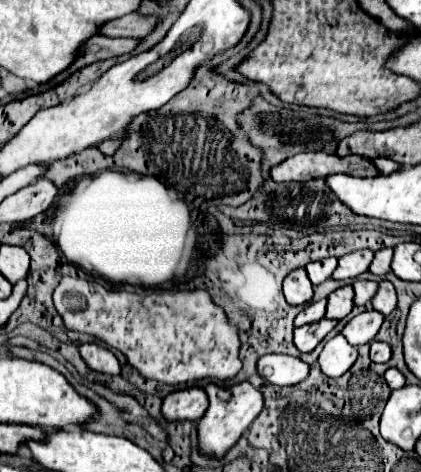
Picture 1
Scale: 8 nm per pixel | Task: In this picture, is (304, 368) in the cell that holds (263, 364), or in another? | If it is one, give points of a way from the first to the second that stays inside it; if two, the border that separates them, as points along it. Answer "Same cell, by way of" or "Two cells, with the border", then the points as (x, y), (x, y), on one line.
Same cell, by way of (268, 362)

